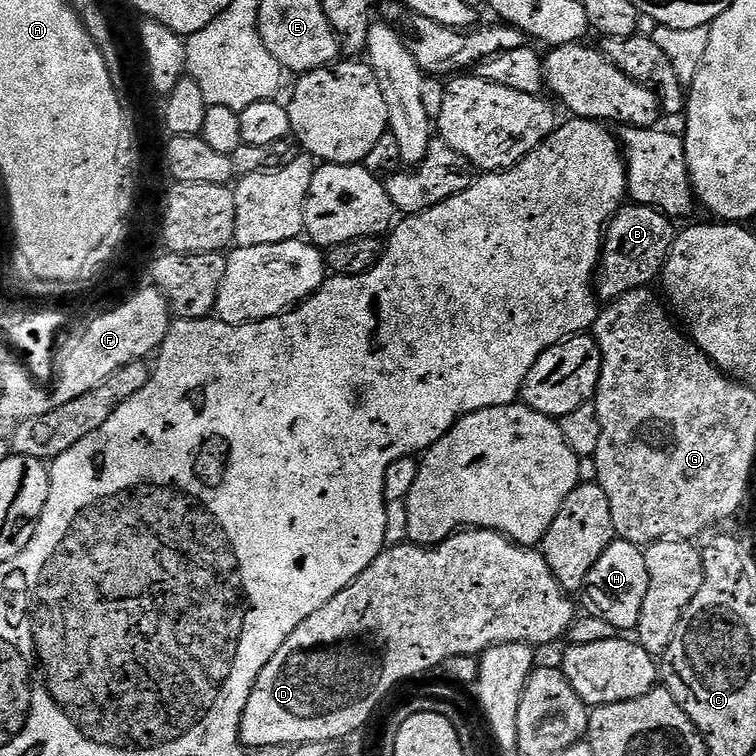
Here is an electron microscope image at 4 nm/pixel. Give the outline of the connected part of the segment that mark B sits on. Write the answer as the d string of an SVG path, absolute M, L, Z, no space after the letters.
M629 203L612 217L604 234L600 263L594 273L594 291L601 301L611 302L635 288L647 288L664 271L664 263L678 235L673 221L659 208Z

